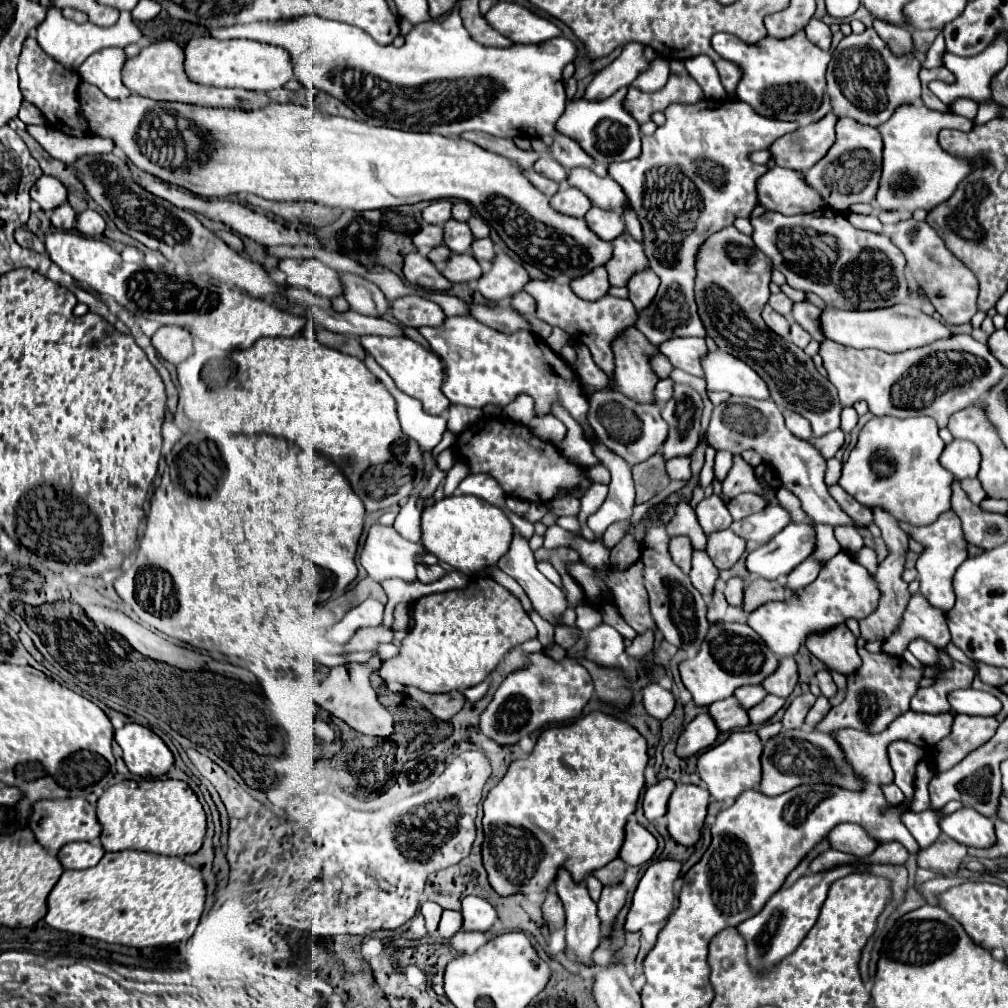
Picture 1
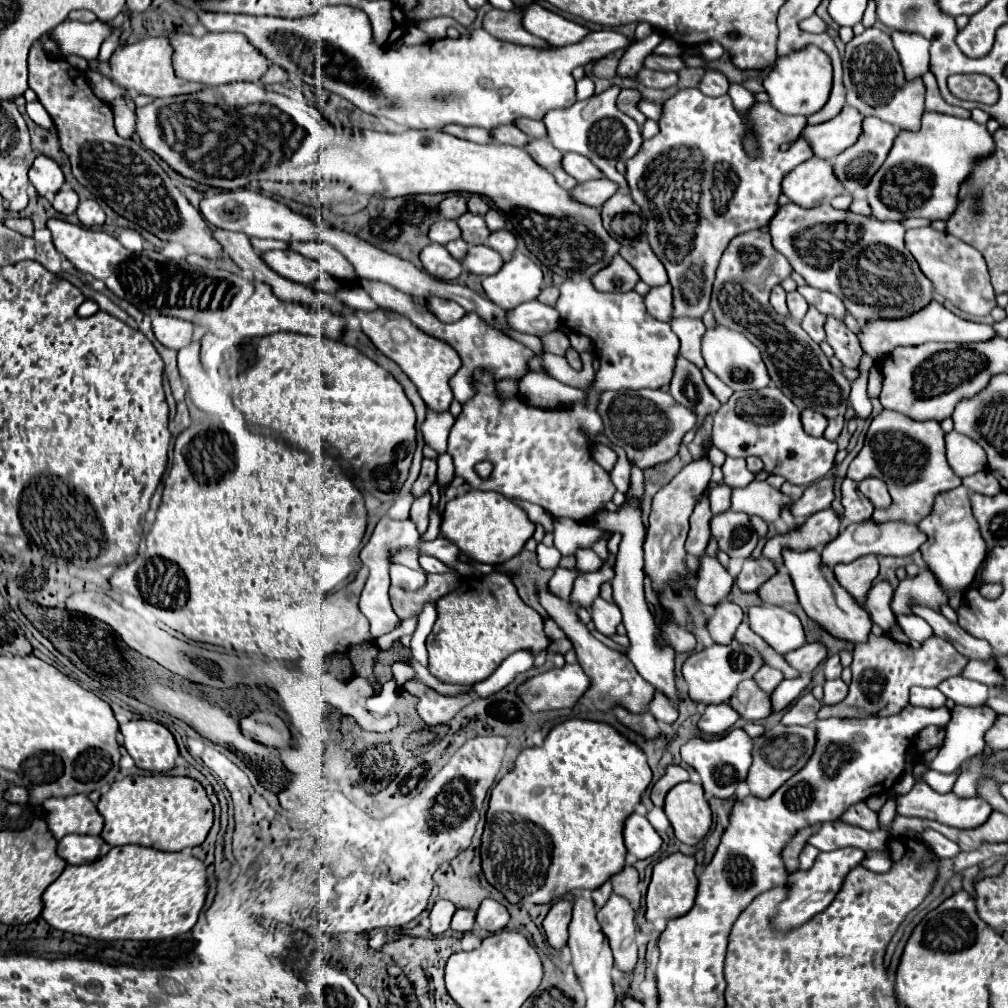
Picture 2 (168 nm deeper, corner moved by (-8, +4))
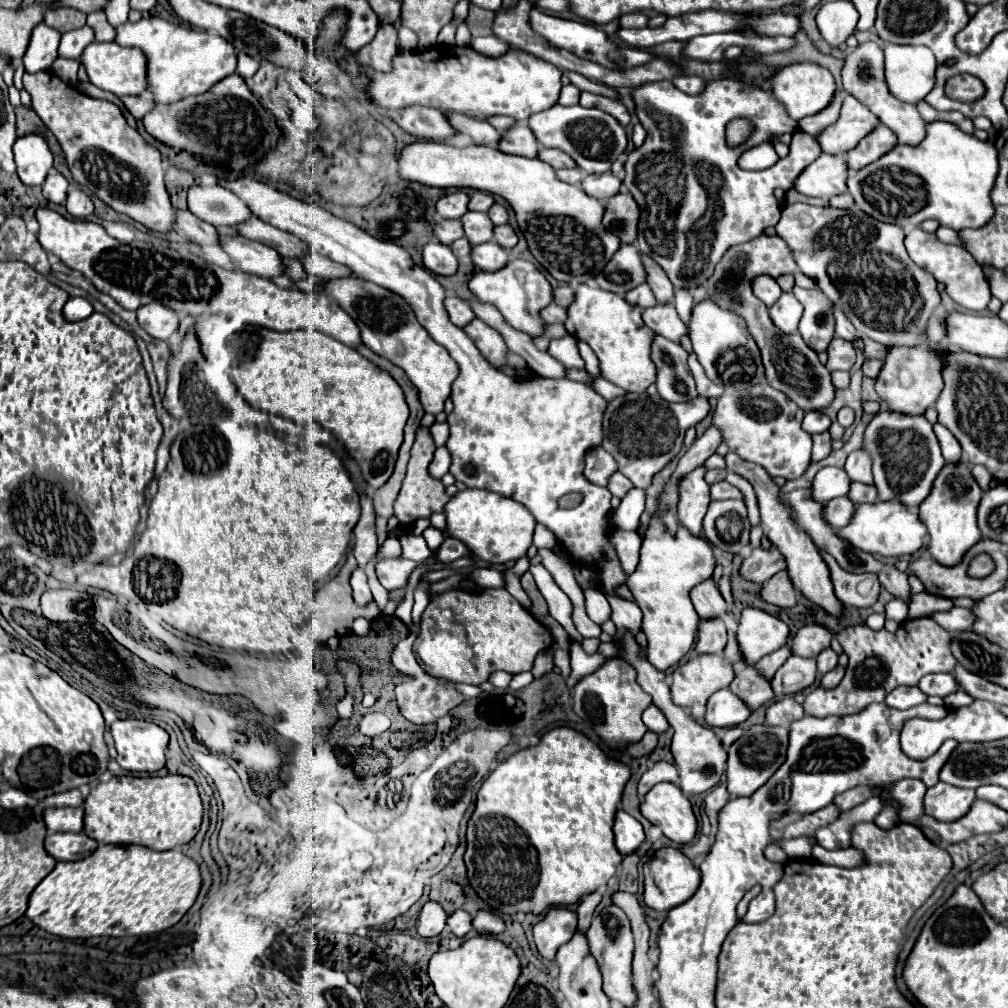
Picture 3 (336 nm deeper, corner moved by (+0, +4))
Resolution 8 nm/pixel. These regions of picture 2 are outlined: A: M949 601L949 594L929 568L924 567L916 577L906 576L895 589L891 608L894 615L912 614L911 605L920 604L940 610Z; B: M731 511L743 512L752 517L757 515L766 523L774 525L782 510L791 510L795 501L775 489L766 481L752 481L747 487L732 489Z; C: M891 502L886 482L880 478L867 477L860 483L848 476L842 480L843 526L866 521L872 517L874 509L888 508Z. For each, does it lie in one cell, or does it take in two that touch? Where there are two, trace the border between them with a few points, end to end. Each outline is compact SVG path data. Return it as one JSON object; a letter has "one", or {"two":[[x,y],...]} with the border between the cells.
{"A":"one","B":"one","C":{"two":[[858,483],[857,488],[875,508]]}}

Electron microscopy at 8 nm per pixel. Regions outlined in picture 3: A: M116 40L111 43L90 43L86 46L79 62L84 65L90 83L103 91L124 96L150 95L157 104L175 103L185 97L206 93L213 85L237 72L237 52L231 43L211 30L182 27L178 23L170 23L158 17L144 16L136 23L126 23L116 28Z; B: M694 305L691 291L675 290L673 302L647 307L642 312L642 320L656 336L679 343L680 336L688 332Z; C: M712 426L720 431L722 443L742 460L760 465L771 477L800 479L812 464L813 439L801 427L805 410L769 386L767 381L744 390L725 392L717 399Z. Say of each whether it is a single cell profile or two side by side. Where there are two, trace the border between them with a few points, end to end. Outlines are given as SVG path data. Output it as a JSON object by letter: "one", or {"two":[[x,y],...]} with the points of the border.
{"A":{"two":[[114,42],[121,46],[138,46],[143,51],[147,58],[149,94]]},"B":{"two":[[673,301],[677,315],[687,329]]},"C":"one"}

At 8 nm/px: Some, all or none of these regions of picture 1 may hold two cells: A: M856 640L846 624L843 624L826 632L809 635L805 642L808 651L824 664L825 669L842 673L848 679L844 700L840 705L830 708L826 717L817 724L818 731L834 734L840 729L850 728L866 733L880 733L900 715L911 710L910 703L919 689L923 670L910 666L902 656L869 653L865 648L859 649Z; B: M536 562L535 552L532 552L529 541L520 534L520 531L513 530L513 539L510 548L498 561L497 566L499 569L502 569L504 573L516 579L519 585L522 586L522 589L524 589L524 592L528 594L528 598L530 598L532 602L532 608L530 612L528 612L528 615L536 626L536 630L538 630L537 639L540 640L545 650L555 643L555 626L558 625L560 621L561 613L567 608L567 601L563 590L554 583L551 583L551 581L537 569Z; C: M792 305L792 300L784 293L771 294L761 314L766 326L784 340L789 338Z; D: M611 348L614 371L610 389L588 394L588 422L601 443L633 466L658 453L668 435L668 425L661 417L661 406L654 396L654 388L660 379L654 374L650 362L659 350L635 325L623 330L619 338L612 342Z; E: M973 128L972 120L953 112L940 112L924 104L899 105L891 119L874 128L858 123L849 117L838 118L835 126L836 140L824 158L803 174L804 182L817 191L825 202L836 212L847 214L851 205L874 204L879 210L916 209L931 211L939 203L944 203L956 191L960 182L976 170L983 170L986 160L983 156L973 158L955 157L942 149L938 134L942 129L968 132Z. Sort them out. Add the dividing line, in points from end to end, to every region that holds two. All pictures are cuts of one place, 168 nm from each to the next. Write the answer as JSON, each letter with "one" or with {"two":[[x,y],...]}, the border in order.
{"A":{"two":[[857,648],[856,651],[861,662],[847,678]]},"B":{"two":[[532,608],[543,617],[554,626]]},"C":{"two":[[767,304],[778,312],[789,318]]},"D":{"two":[[610,389],[619,391],[639,403],[653,402],[656,404]]},"E":{"two":[[877,128],[882,144],[882,165],[880,167],[879,186],[876,189],[874,203]]}}

